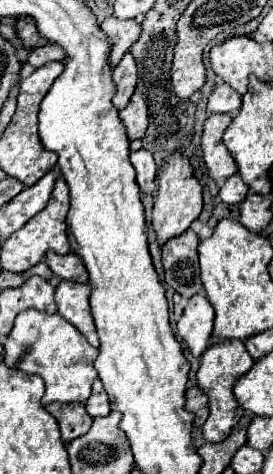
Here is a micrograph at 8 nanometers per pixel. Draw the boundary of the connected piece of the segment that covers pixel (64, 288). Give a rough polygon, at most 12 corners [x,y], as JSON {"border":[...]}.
{"border":[[63,280],[57,312],[91,346],[99,346],[89,308],[89,286]]}

